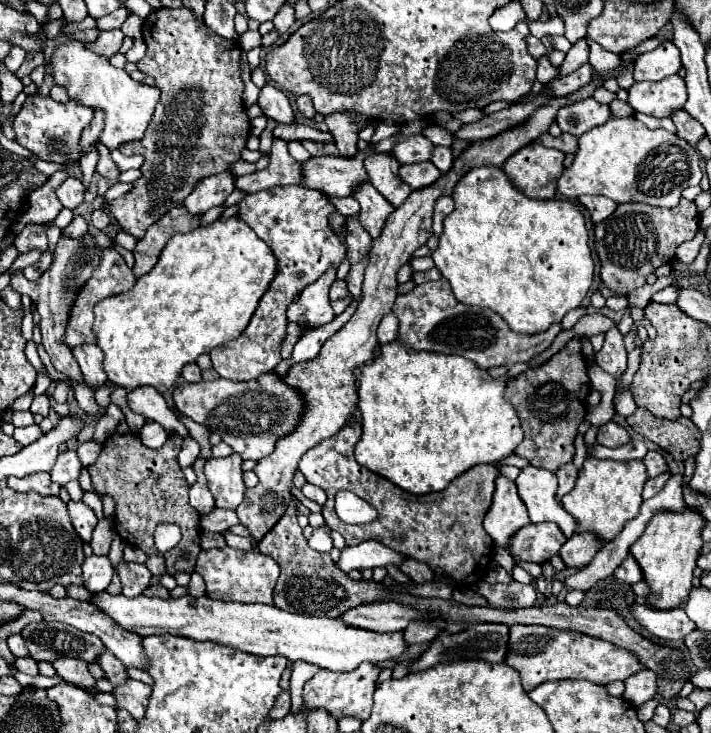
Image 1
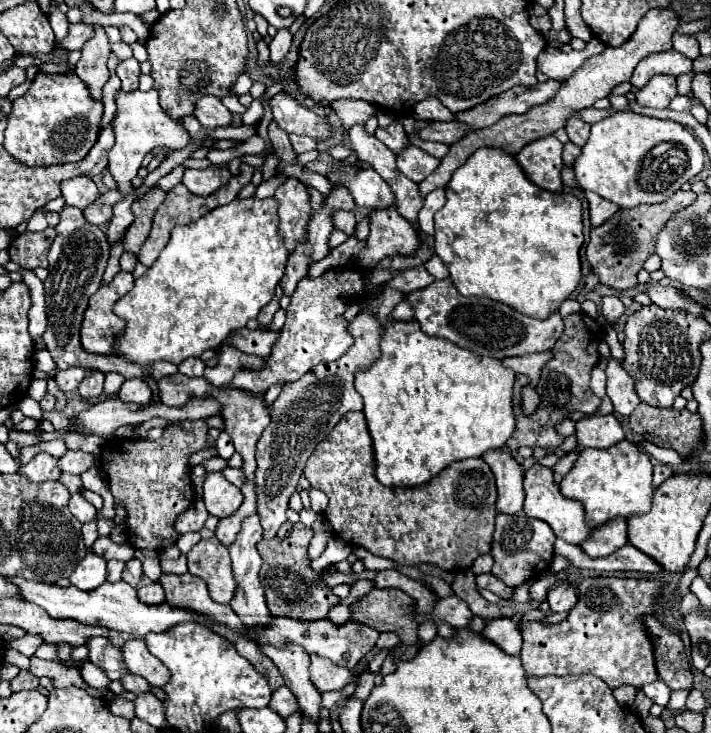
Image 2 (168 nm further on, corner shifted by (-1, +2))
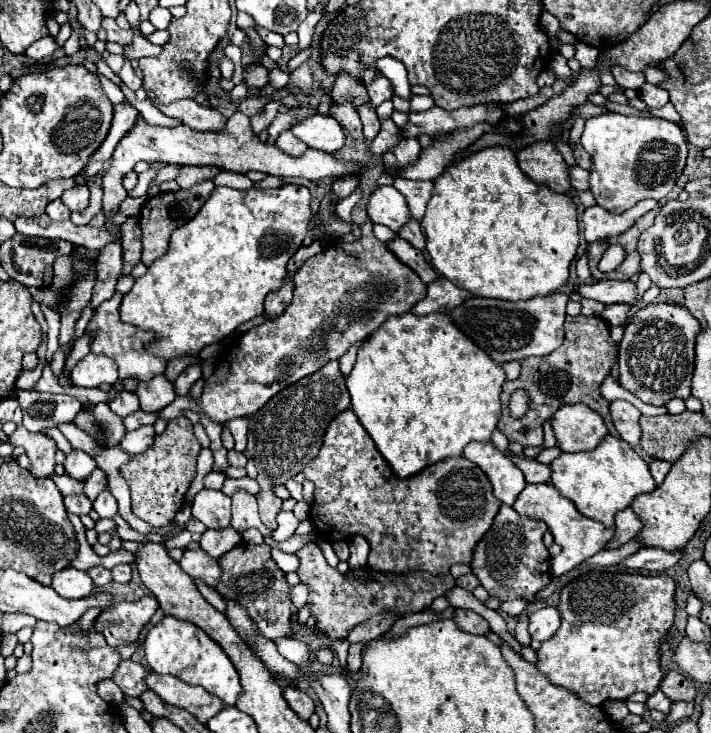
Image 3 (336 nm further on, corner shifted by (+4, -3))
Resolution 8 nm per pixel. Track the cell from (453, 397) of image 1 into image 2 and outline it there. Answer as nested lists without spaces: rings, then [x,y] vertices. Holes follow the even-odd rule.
[[[416,320],[410,322],[394,322],[390,328],[384,330],[380,340],[380,358],[370,368],[358,368],[356,370],[356,390],[364,398],[364,414],[368,422],[370,436],[374,440],[374,458],[376,458],[376,478],[386,486],[420,486],[436,476],[436,472],[444,470],[444,466],[464,460],[464,458],[478,458],[488,450],[498,450],[506,444],[506,440],[514,432],[514,414],[512,414],[512,386],[514,386],[514,372],[510,368],[504,368],[500,360],[492,360],[490,356],[476,356],[474,352],[468,352],[466,348],[460,348],[458,344],[452,344],[450,340],[440,340],[436,336],[428,336],[420,330],[420,324]]]

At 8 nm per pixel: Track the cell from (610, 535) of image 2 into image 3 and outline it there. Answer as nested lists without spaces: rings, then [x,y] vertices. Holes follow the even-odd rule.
[[[629,507],[625,511],[619,511],[615,515],[615,521],[617,521],[615,535],[605,545],[605,549],[619,549],[623,543],[627,543],[627,541],[631,541],[631,537],[635,537],[635,531],[639,531],[639,519],[635,517],[635,513],[631,513]]]

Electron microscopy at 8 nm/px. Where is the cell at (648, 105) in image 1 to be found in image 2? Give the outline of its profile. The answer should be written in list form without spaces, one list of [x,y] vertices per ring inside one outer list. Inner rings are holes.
[[[654,76],[644,88],[636,92],[636,100],[650,108],[668,108],[670,100],[676,96],[676,78]]]

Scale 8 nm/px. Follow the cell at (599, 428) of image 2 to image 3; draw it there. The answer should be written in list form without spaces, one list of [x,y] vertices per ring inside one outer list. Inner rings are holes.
[[[567,405],[553,413],[551,419],[559,449],[567,453],[593,451],[609,435],[601,415],[585,405]]]

